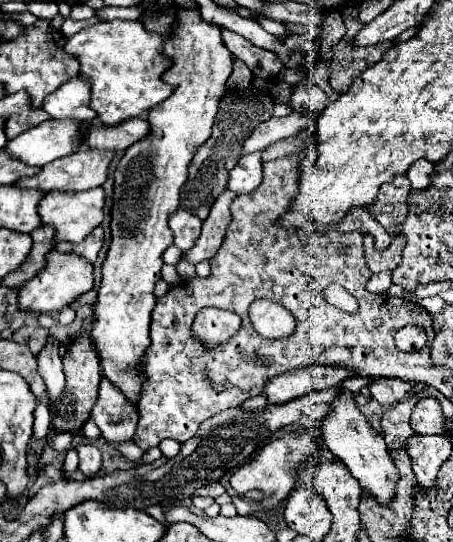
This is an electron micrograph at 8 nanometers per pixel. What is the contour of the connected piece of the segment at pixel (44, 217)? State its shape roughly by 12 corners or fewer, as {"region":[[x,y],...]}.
{"region":[[102,187],[46,193],[38,203],[54,243],[80,243],[104,219]]}

